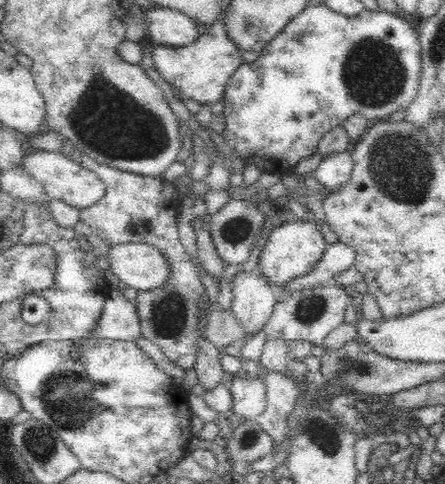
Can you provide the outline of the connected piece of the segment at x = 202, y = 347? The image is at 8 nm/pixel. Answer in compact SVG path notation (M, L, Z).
M202 335L197 342L197 355L193 369L197 374L198 382L204 390L210 390L218 386L226 376L226 372L220 365L222 355L206 335Z

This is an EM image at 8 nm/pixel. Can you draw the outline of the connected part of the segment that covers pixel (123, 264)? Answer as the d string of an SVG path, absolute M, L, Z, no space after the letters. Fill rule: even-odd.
M142 242L110 246L106 259L120 282L136 291L146 292L161 288L171 278L170 263L164 253Z

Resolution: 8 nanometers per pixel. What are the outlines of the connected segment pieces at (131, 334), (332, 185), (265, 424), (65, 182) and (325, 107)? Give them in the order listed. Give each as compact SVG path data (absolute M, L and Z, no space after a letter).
M116 288L110 291L109 297L104 302L102 316L92 330L92 336L110 340L124 340L135 342L142 338L140 319L136 311L135 301L124 297L124 293Z
M350 150L340 153L324 154L324 158L314 171L314 176L329 194L338 192L342 184L348 184L352 178L354 163Z
M268 371L263 381L266 387L266 408L255 421L274 439L275 449L287 436L286 418L302 392L298 391L296 383L288 374Z
M27 149L21 166L44 186L44 190L51 200L59 200L72 206L72 208L76 208L76 210L84 210L98 204L105 194L105 184L93 170L88 170L80 163L74 162L74 159L61 151L45 152Z
M325 5L307 6L302 10L296 18L286 24L286 27L278 36L276 36L260 53L258 59L250 64L242 64L232 76L224 89L221 98L223 104L223 116L226 122L226 130L222 134L222 138L226 146L242 160L245 166L256 166L261 174L270 172L274 174L284 175L291 172L291 167L298 164L304 158L310 158L312 154L316 154L321 139L332 130L342 127L344 122L359 114L371 124L378 120L387 120L391 114L398 110L406 110L410 103L418 94L418 86L421 76L421 47L419 46L419 37L414 30L414 26L402 18L401 15L396 16L384 10L367 10L352 17L344 16L338 12L330 10Z

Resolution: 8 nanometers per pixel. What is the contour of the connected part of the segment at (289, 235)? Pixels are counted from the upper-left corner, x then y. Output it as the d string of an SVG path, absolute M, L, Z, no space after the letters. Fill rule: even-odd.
M297 219L284 222L278 225L268 233L268 240L261 248L259 256L259 269L266 283L273 286L274 290L280 287L286 287L290 282L309 274L314 265L320 260L320 257L326 250L325 242L320 226L316 221L299 221Z

